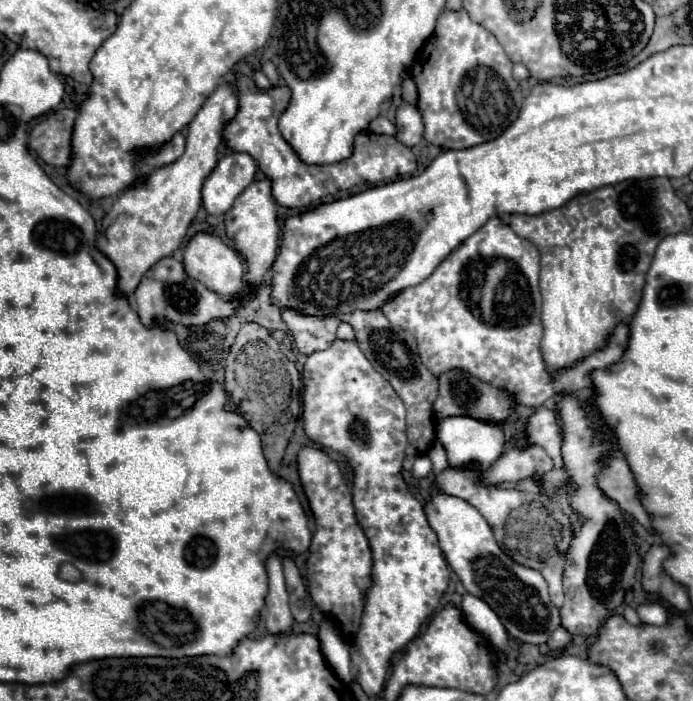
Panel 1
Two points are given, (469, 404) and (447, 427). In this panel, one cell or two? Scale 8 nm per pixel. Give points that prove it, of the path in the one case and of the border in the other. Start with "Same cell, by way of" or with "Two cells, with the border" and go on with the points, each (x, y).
Two cells, with the border (436, 419), (447, 418), (450, 416), (467, 416), (470, 418), (475, 418), (480, 422), (496, 423), (503, 425)

